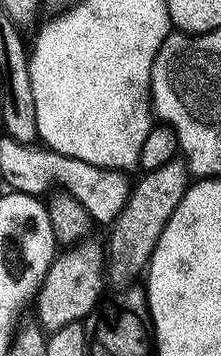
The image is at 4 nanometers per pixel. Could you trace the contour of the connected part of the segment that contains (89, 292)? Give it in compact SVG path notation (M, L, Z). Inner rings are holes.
M95 238L81 241L74 247L60 251L51 261L49 270L39 288L39 295L33 301L33 309L39 317L37 323L44 333L56 332L66 324L77 324L96 311L105 289L105 248Z

